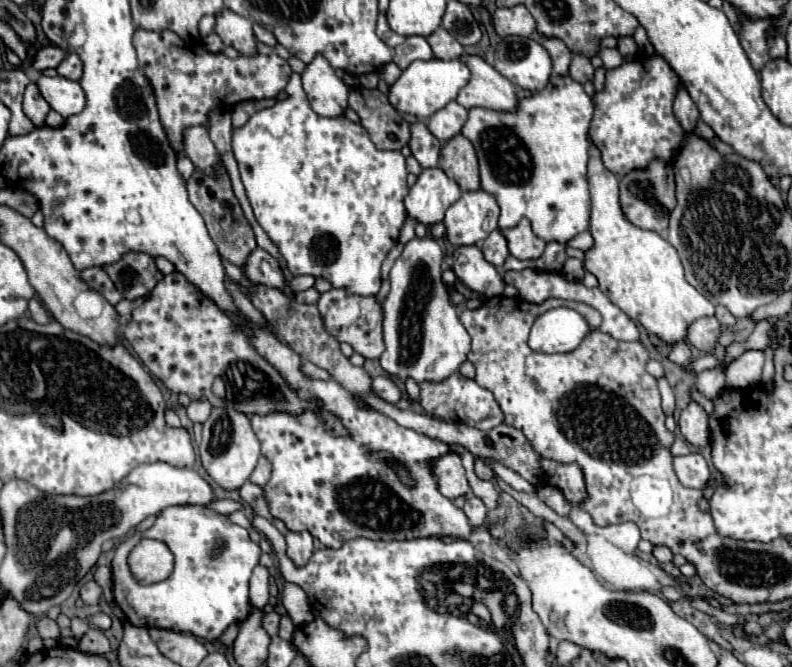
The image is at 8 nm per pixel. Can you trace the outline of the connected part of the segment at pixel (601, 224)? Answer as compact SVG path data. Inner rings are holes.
M595 146L589 148L589 154L589 192L593 202L589 232L595 244L585 252L585 270L599 280L601 292L605 292L605 296L631 320L641 322L647 332L673 344L669 360L681 366L691 356L691 348L685 340L687 326L701 316L713 316L715 306L685 282L679 254L667 240L657 232L637 228L625 218L619 208L617 176L603 166Z

